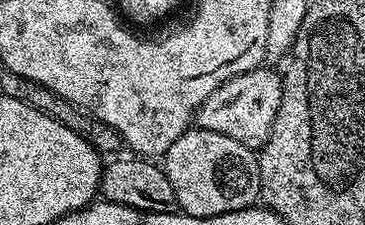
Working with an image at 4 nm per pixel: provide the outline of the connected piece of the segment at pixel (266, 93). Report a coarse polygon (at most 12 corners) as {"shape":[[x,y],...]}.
{"shape":[[250,70],[201,104],[198,129],[256,152],[281,108],[282,77]]}

